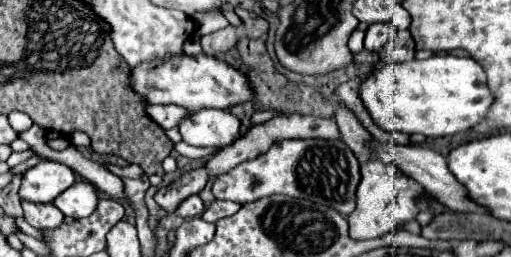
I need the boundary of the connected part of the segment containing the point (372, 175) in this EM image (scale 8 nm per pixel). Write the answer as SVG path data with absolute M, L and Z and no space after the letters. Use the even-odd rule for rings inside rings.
M366 162L360 166L362 180L358 184L358 200L356 210L348 216L350 224L350 238L352 240L370 240L380 238L396 228L402 228L410 220L416 218L418 210L414 204L414 198L424 192L422 186L418 186L416 180L408 178L396 168L384 166L380 162Z

